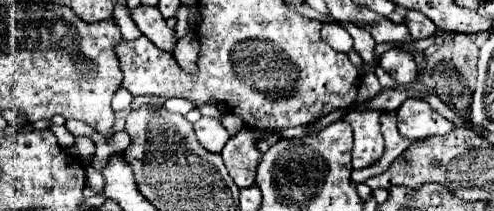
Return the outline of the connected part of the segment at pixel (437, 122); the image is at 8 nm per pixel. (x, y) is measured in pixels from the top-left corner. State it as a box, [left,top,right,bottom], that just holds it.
[397,98,455,140]

